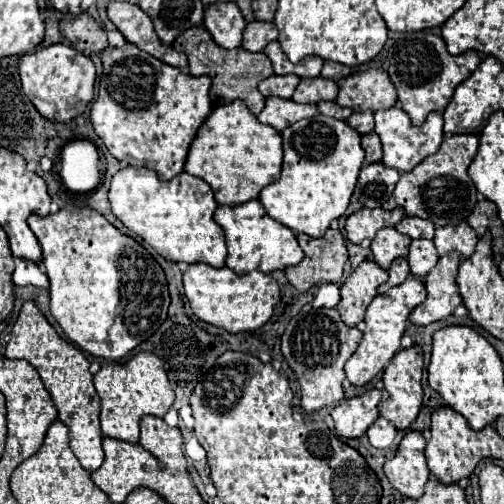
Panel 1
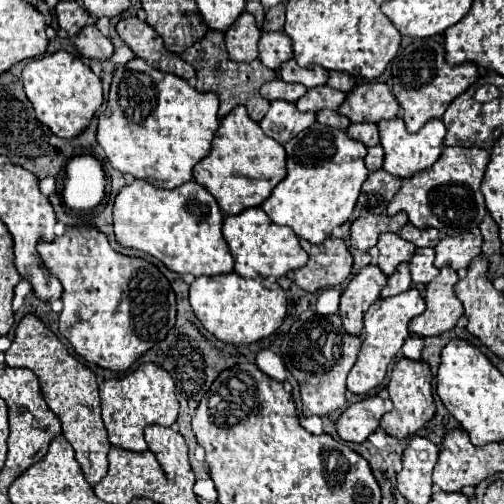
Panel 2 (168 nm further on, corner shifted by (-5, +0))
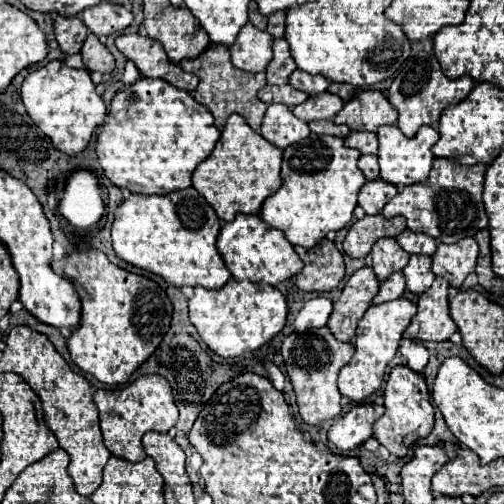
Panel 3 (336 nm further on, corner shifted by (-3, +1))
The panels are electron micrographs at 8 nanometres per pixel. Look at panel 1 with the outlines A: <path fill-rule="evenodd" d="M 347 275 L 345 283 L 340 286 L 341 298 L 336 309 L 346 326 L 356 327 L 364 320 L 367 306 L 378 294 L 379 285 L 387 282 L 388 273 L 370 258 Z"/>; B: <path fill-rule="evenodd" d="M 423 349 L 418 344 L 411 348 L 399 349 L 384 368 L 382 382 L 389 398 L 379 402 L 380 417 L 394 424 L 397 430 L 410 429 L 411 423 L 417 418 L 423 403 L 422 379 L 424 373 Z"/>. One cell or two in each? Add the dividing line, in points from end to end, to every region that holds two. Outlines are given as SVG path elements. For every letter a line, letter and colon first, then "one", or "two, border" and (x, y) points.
A: one
B: one

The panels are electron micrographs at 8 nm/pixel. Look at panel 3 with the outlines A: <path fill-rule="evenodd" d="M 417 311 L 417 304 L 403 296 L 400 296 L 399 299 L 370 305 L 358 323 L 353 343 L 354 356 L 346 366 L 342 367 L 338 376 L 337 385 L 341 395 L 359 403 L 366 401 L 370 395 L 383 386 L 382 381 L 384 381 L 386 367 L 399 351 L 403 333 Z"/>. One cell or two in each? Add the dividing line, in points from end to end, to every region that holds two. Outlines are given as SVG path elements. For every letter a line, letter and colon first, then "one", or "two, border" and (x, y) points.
A: one

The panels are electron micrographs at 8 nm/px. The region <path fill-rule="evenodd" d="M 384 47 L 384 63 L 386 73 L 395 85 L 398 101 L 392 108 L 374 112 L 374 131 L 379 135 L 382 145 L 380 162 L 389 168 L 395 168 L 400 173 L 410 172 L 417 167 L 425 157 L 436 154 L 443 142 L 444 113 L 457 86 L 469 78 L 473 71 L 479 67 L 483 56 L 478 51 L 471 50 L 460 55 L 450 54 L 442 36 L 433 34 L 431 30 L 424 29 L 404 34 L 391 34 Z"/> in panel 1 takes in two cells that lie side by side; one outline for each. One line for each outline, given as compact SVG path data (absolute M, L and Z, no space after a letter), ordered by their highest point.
M424 29L404 34L391 34L384 47L386 73L395 85L399 107L409 114L413 126L425 123L430 112L444 113L457 86L479 67L483 56L471 50L460 55L450 54L442 36Z
M399 104L386 110L374 112L374 131L379 135L382 145L382 157L380 162L389 168L395 168L400 173L410 172L417 167L425 157L436 154L443 142L444 117L437 111L430 112L426 116L425 123L421 126L413 126L409 114L399 107Z

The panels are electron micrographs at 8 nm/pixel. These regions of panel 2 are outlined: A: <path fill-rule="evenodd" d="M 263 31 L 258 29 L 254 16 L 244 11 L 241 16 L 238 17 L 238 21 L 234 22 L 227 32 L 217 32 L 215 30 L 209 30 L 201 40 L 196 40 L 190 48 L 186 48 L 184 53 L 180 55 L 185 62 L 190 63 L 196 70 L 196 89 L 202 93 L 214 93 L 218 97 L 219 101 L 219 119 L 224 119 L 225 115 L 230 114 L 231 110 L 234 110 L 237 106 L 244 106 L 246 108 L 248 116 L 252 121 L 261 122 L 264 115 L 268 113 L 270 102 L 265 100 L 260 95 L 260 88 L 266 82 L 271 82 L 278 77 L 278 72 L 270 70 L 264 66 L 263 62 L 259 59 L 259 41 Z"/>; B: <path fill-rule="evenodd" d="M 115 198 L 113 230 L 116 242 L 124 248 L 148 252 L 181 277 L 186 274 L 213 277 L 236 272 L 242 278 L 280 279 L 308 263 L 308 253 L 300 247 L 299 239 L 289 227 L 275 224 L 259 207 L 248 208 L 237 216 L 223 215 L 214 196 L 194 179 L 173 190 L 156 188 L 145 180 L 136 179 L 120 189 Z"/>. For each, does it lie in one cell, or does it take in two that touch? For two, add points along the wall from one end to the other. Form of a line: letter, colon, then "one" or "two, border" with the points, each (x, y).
A: two, border (225, 33), (225, 48), (228, 56), (233, 61), (258, 59)
B: two, border (225, 216), (221, 230), (229, 254), (233, 259), (233, 271)

